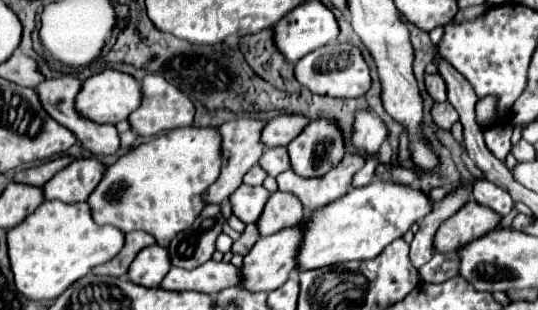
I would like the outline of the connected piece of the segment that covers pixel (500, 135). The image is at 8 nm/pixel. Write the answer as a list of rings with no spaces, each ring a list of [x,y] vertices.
[[[498,124],[498,126],[492,126],[490,130],[484,132],[484,142],[488,146],[488,150],[504,162],[506,154],[510,152],[510,136],[512,136],[512,126],[510,124]]]

